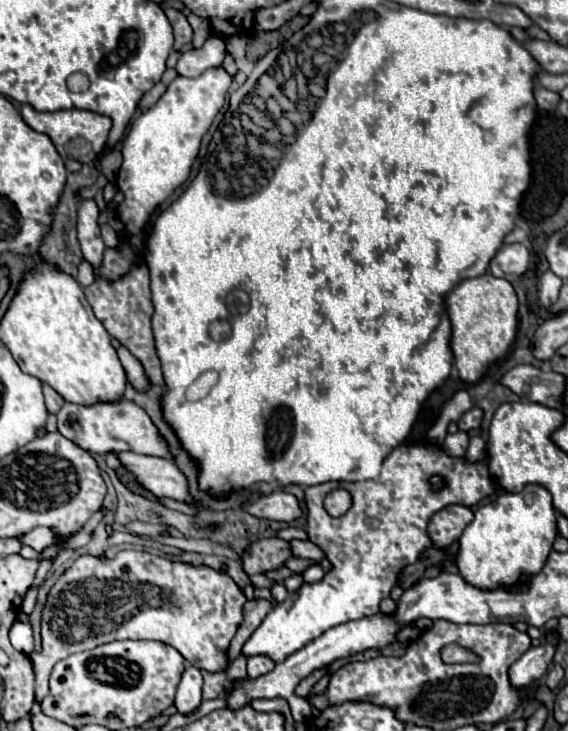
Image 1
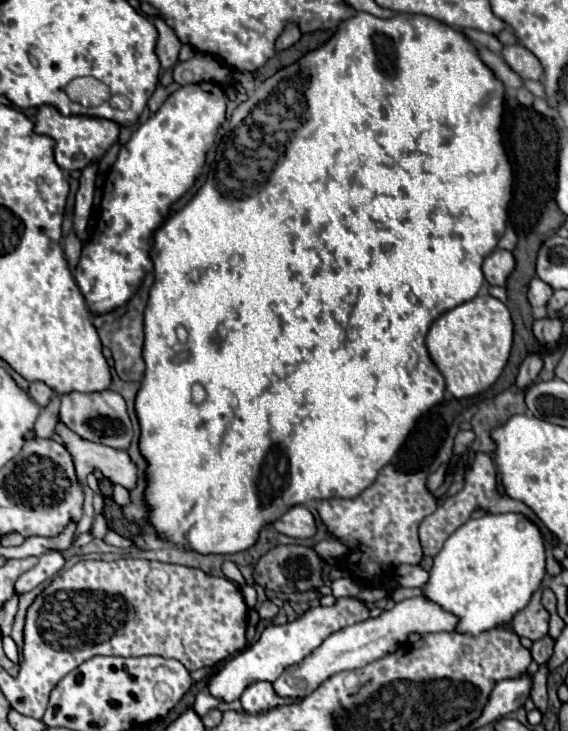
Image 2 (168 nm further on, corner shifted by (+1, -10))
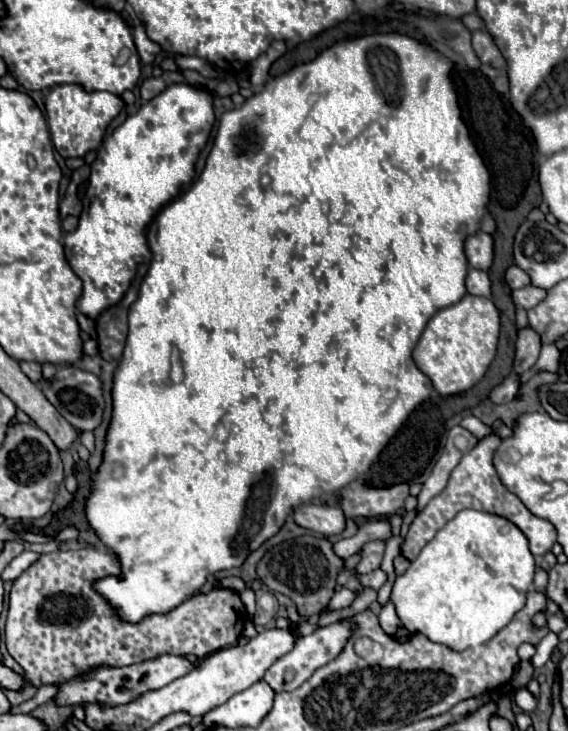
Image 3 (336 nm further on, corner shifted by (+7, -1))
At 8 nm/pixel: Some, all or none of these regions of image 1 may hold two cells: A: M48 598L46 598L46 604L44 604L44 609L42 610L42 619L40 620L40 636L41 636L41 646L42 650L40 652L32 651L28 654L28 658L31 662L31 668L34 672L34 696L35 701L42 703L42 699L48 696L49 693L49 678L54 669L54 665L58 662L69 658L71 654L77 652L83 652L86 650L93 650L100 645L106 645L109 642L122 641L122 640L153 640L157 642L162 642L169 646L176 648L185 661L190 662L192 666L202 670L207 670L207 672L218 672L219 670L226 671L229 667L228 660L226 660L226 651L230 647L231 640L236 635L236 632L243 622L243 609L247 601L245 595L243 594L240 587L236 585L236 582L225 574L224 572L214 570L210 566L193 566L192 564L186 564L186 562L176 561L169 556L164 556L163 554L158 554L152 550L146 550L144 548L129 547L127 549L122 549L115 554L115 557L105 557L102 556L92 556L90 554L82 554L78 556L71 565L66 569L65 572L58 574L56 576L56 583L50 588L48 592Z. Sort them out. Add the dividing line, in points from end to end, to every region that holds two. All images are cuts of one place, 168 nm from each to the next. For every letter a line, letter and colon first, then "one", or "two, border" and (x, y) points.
A: one

